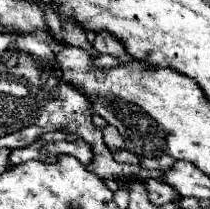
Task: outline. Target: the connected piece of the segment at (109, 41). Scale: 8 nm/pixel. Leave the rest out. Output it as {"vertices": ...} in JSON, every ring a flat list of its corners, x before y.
{"vertices":[[106,30,104,32,98,32,96,34,96,40,92,44,100,54,114,54,118,58,118,62,128,62,128,54,122,46,122,42,118,38,114,38,114,34,108,34]]}

